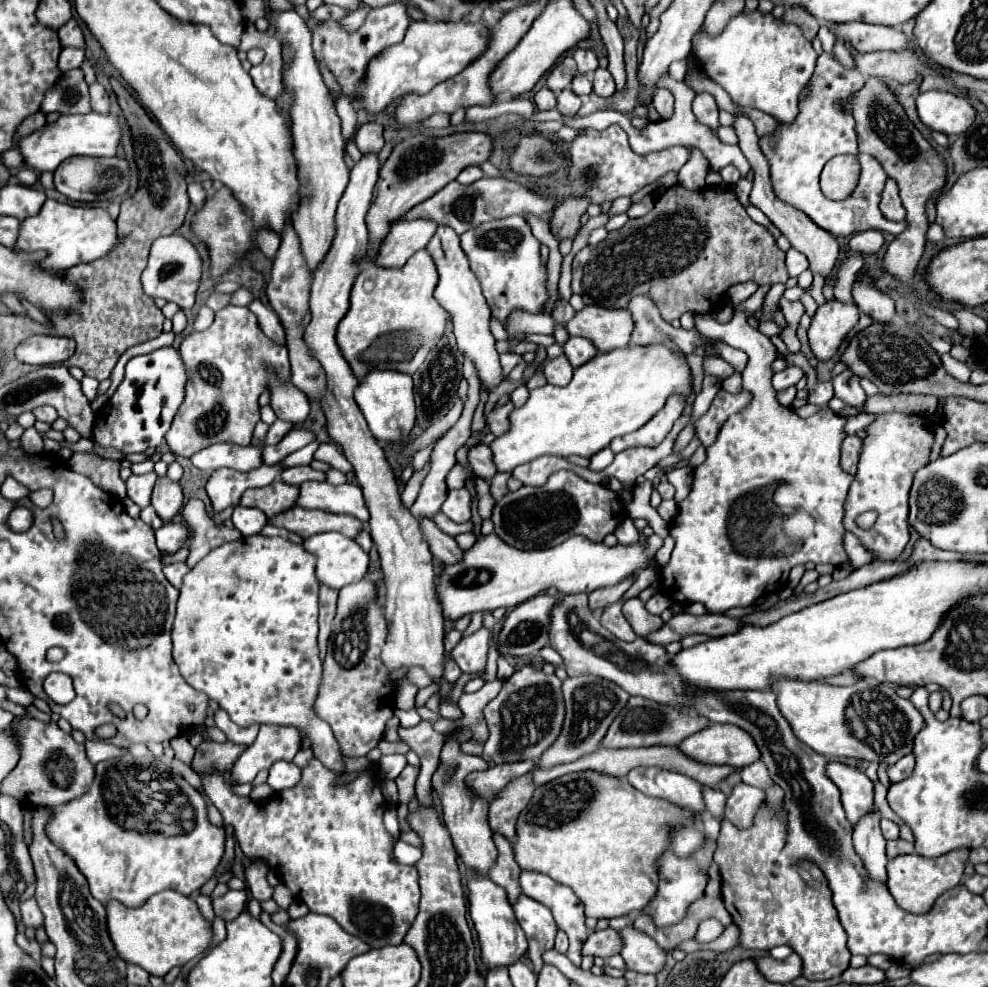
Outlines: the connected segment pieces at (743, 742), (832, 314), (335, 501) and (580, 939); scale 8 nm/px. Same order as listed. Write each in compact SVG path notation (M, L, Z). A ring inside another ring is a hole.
M711 724L705 730L685 738L679 748L687 756L707 764L729 764L743 768L761 760L761 752L751 734L731 724Z
M831 300L817 308L811 328L809 328L809 344L817 360L829 360L839 350L847 332L859 320L859 310L855 304L843 304L839 300Z
M303 482L295 506L325 510L331 514L349 514L361 522L367 522L369 512L361 494L361 488L353 482L333 486L329 482Z
M521 870L519 874L519 886L523 890L523 894L535 898L537 902L545 904L551 908L551 914L557 922L557 926L569 936L569 950L567 950L567 958L571 958L571 962L575 962L575 966L581 964L581 948L587 938L587 926L585 926L585 906L583 902L575 896L575 892L565 886L565 884L559 884L555 882L553 878L549 878L547 874L541 874L541 872L535 872L535 870Z

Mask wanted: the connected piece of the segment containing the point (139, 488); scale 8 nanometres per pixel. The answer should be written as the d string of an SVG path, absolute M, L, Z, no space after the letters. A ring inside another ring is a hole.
M149 472L149 474L131 474L127 480L127 496L139 506L145 508L151 504L151 492L153 486L157 482L157 474Z

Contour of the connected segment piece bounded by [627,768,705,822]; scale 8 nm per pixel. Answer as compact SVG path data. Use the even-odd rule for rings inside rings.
M633 768L629 770L627 780L647 796L657 796L693 810L695 822L701 820L705 804L703 804L701 784L695 782L693 778L661 768Z

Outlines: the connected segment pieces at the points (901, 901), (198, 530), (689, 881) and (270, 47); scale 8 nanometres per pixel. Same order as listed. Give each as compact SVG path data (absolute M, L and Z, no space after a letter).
M951 850L943 856L937 858L925 858L919 854L907 854L907 856L897 856L893 860L889 860L887 864L887 888L893 894L895 902L911 912L911 914L925 914L931 910L933 902L947 890L951 890L953 886L957 886L963 878L963 870L965 870L965 862L969 858L969 850Z
M191 498L185 508L183 508L183 518L185 524L191 528L193 538L191 538L191 554L187 558L187 564L193 568L199 558L205 558L213 548L225 544L225 542L235 542L239 540L239 530L227 528L227 526L215 526L211 516L205 512L205 506L201 500Z
M707 840L705 846L687 860L677 858L673 852L663 854L663 858L659 860L659 890L657 890L655 900L647 906L647 912L655 918L657 926L669 926L669 924L679 922L687 906L703 896L705 884L707 884L707 868L713 860L713 852L715 852L715 844Z
M254 24L248 25L241 38L239 47L246 47L246 43L267 43L264 48L265 57L261 64L253 66L249 70L255 88L267 96L267 98L277 98L283 89L282 84L282 55L279 40L266 32L261 32L255 28Z

